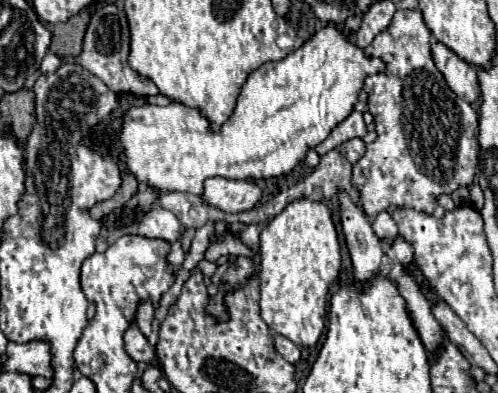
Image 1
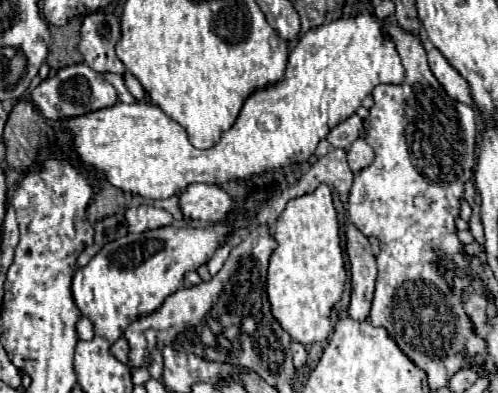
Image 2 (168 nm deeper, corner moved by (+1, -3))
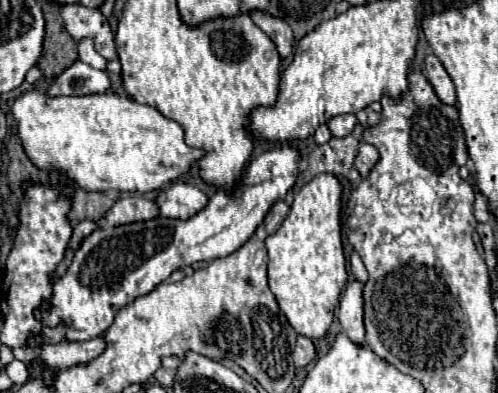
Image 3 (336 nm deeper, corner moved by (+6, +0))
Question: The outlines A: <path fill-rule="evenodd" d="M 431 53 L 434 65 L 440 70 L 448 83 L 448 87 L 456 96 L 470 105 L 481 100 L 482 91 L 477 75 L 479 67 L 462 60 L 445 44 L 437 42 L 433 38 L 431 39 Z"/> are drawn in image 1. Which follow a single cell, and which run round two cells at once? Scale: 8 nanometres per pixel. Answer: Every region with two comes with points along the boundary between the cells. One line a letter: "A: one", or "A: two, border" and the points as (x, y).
A: one

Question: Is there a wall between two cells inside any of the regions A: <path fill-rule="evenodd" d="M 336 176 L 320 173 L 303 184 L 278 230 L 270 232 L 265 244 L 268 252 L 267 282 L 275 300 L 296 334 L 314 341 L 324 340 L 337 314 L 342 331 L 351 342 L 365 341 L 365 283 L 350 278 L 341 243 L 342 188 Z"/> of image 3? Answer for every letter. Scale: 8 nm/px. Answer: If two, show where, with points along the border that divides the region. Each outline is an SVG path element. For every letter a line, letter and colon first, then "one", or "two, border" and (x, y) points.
A: two, border (350, 278), (338, 299), (336, 313)

